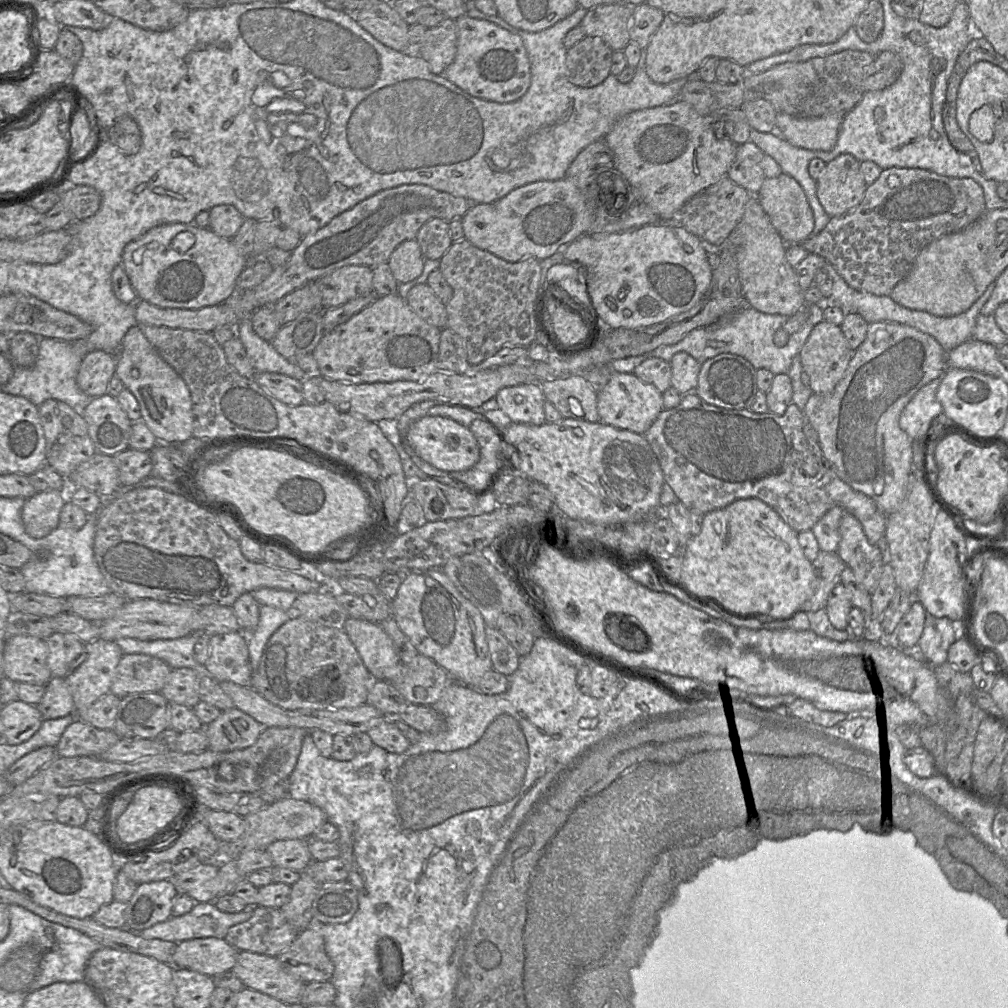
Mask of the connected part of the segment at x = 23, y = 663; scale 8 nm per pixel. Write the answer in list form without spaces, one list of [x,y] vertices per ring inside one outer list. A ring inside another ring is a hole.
[[[27,635],[8,637],[3,653],[3,673],[16,683],[46,685],[52,678],[47,666],[46,640]]]

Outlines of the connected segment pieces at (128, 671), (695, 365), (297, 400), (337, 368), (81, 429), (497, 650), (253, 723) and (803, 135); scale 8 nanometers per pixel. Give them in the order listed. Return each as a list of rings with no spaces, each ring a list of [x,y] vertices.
[[[123,654],[110,692],[123,698],[134,693],[161,692],[172,668],[146,654]]]
[[[685,352],[676,353],[671,361],[671,387],[681,395],[694,392],[701,363]]]
[[[255,372],[253,380],[269,395],[288,406],[299,406],[304,403],[302,381],[270,372]]]
[[[397,294],[378,297],[348,321],[325,332],[312,352],[320,376],[344,384],[395,382],[400,380],[419,381],[434,373],[439,350],[441,329],[422,320]]]
[[[48,400],[39,406],[40,422],[46,438],[46,464],[68,479],[83,462],[96,454],[88,433],[88,426],[80,410],[58,400]]]
[[[486,627],[485,631],[492,669],[505,676],[511,676],[519,666],[520,656],[496,628]]]
[[[236,707],[221,712],[219,717],[204,726],[208,749],[228,752],[252,746],[264,727],[250,715]]]
[[[777,112],[776,133],[793,146],[815,151],[830,151],[837,142],[846,114],[805,118]]]

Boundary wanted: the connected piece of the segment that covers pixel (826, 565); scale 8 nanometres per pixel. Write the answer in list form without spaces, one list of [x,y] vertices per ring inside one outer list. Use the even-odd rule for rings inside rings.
[[[819,551],[812,561],[814,591],[801,610],[806,613],[825,609],[830,592],[841,583],[841,574],[847,567],[837,552]]]

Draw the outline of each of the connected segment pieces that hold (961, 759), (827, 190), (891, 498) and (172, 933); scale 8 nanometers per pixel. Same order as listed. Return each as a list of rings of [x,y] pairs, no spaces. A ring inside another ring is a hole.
[[[948,661],[933,668],[943,696],[950,702],[950,709],[935,712],[924,726],[920,726],[922,747],[932,755],[937,774],[946,776],[958,787],[972,789],[974,746],[979,725],[984,720],[983,714],[1001,718],[1002,711],[989,693],[984,693],[974,687],[969,673],[958,671]]]
[[[841,154],[826,163],[816,185],[817,198],[831,218],[856,207],[867,188],[860,162],[850,154]]]
[[[880,321],[871,323],[868,326],[864,342],[853,352],[853,356],[844,376],[837,383],[835,388],[827,394],[812,394],[803,410],[806,421],[808,421],[817,431],[822,455],[828,466],[833,469],[838,477],[853,490],[870,497],[884,515],[892,514],[900,507],[907,495],[907,480],[912,472],[912,439],[899,426],[900,414],[909,401],[923,386],[938,377],[942,377],[948,369],[948,352],[946,352],[939,342],[931,335],[897,322]]]
[[[198,902],[188,913],[171,916],[164,922],[136,932],[144,939],[158,939],[173,943],[198,938],[224,939],[229,928],[247,921],[252,908],[239,913],[225,913],[214,902]]]

